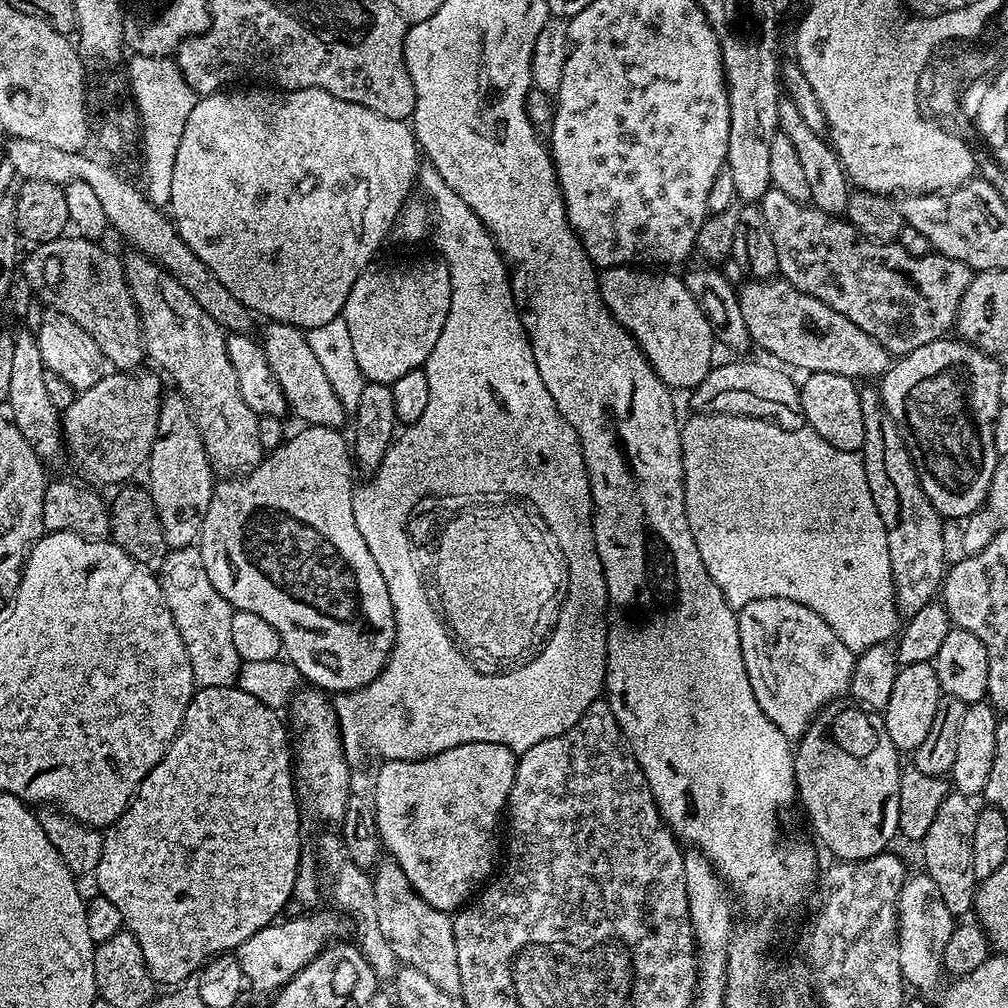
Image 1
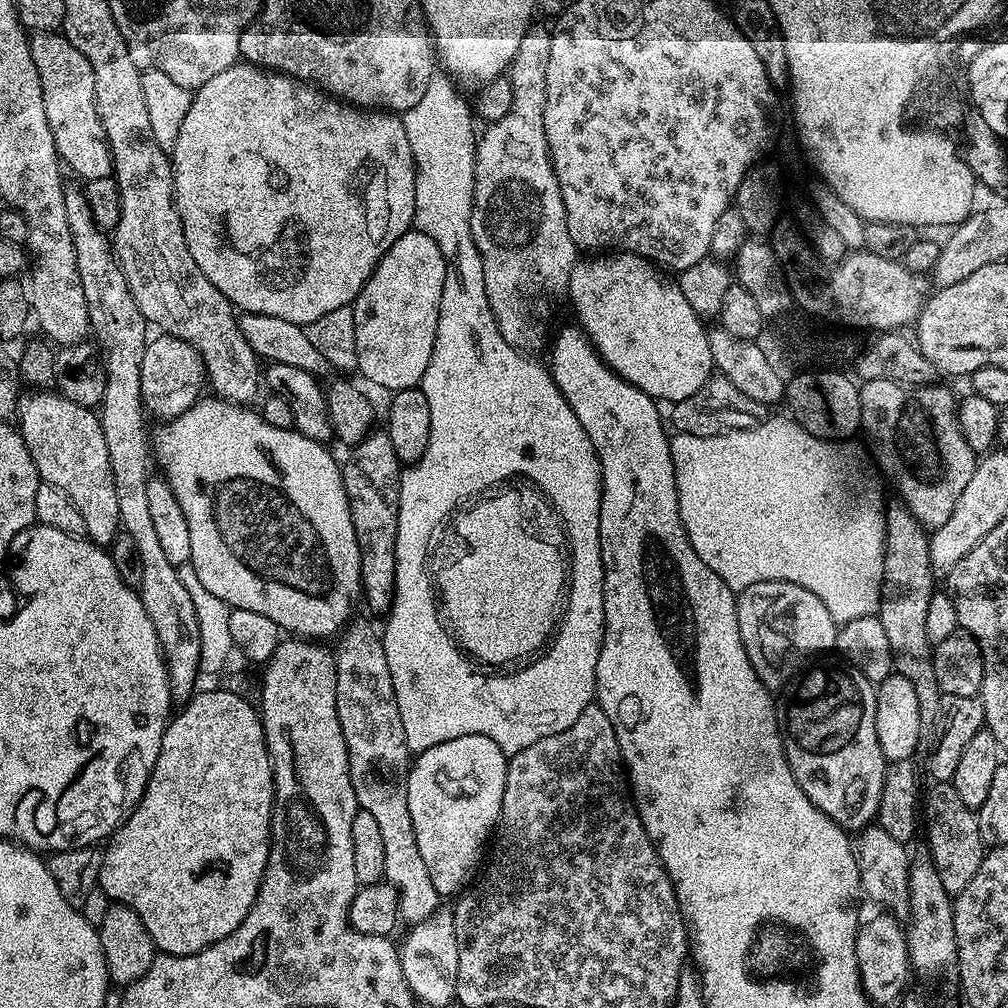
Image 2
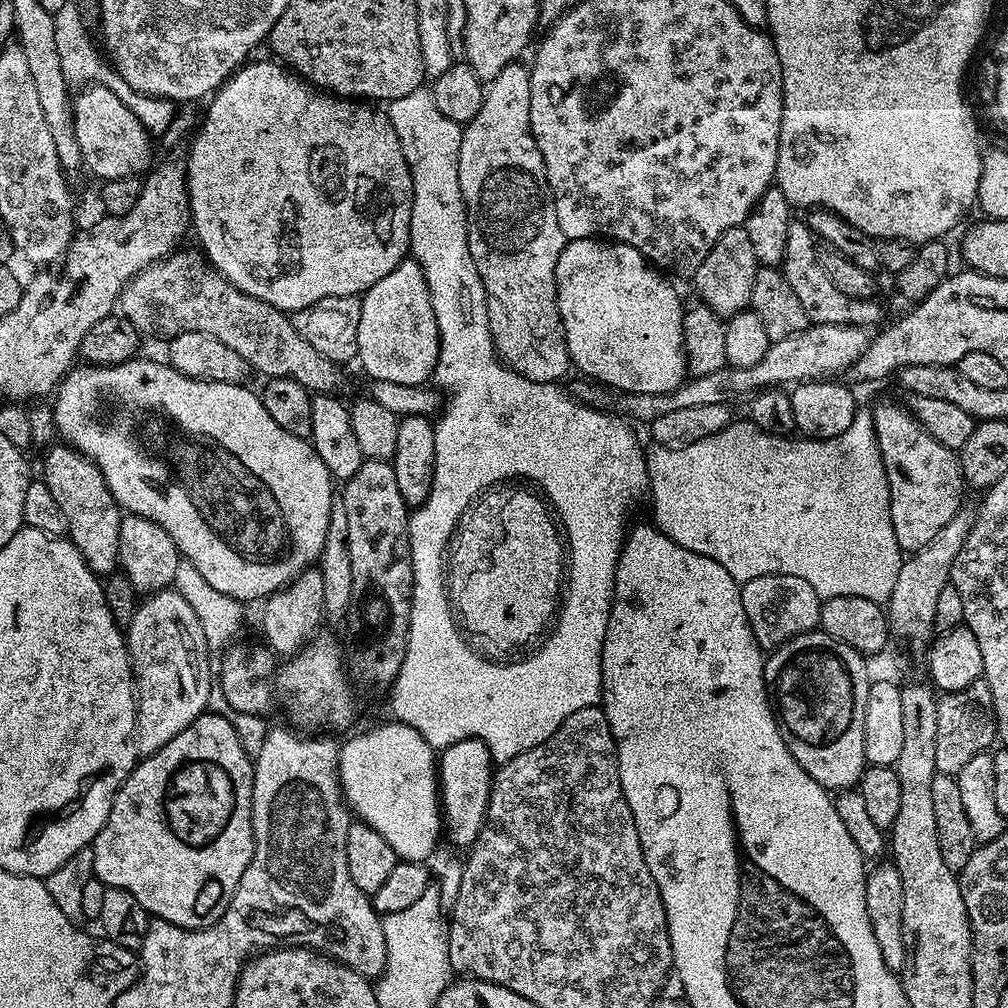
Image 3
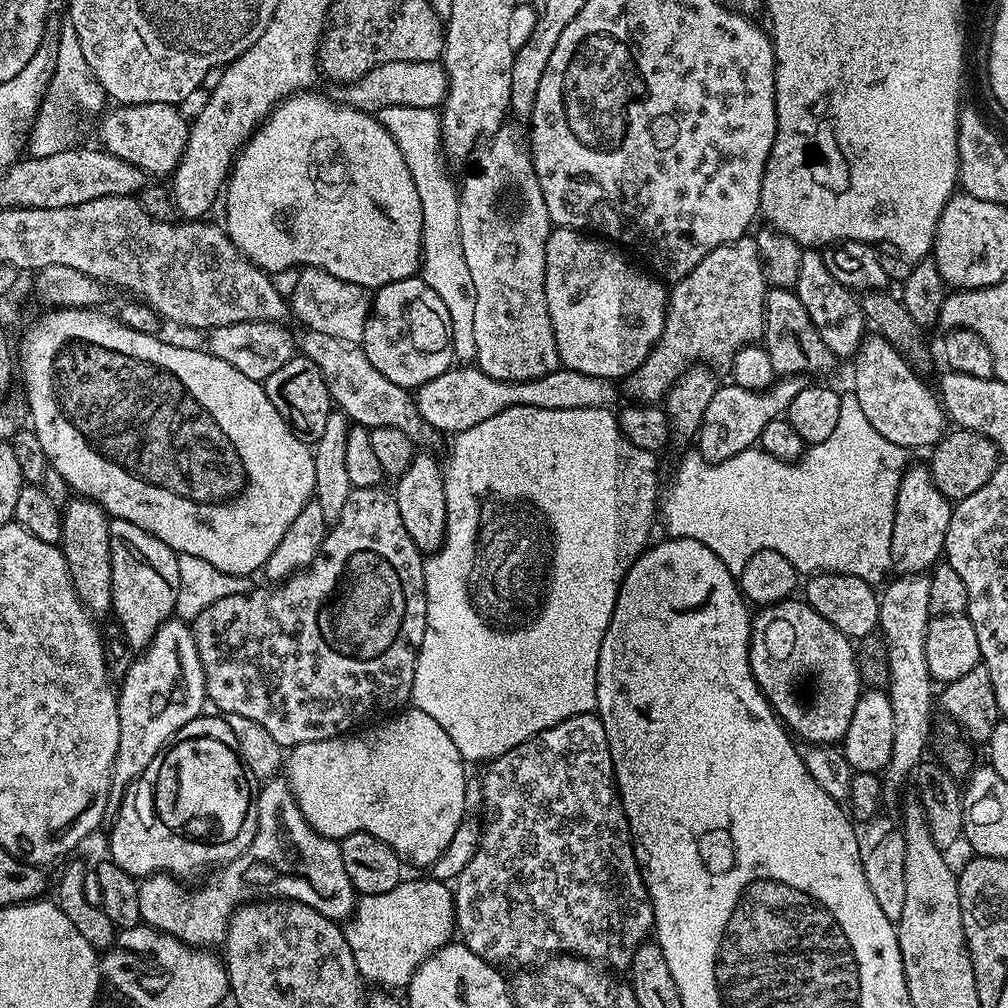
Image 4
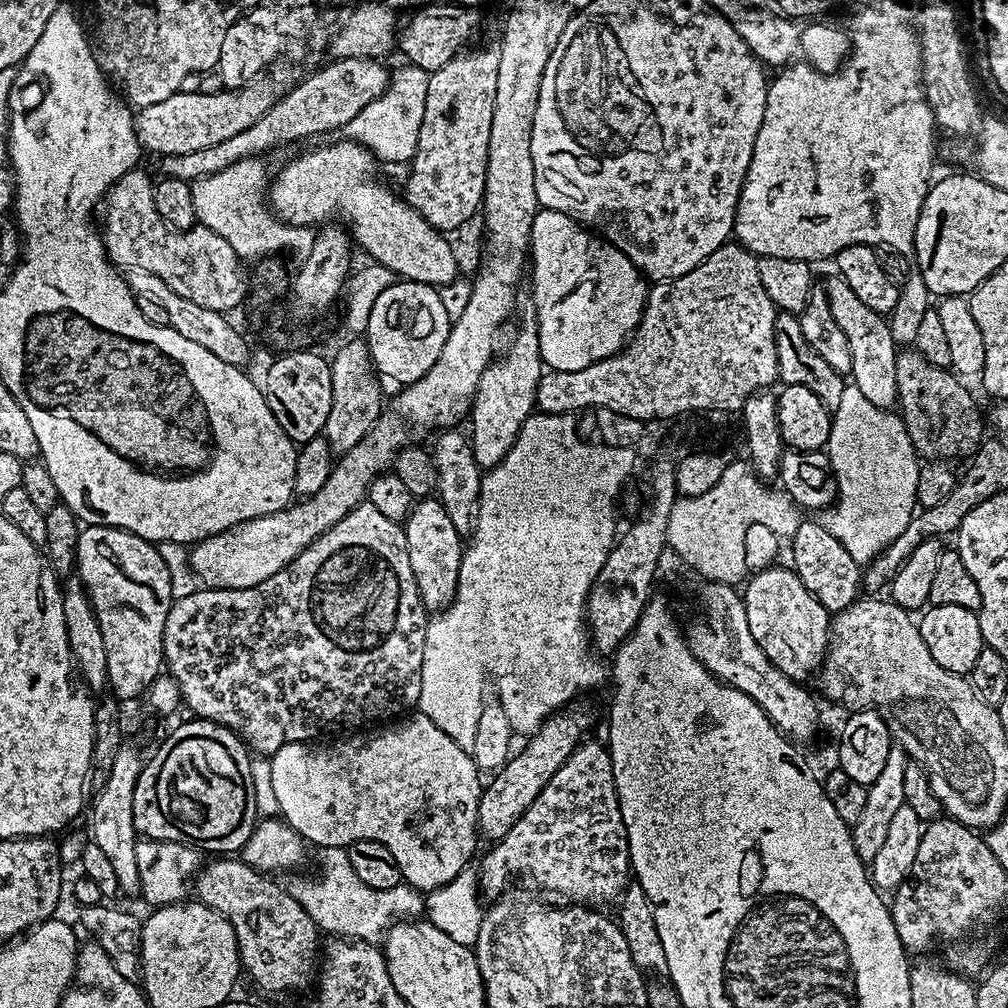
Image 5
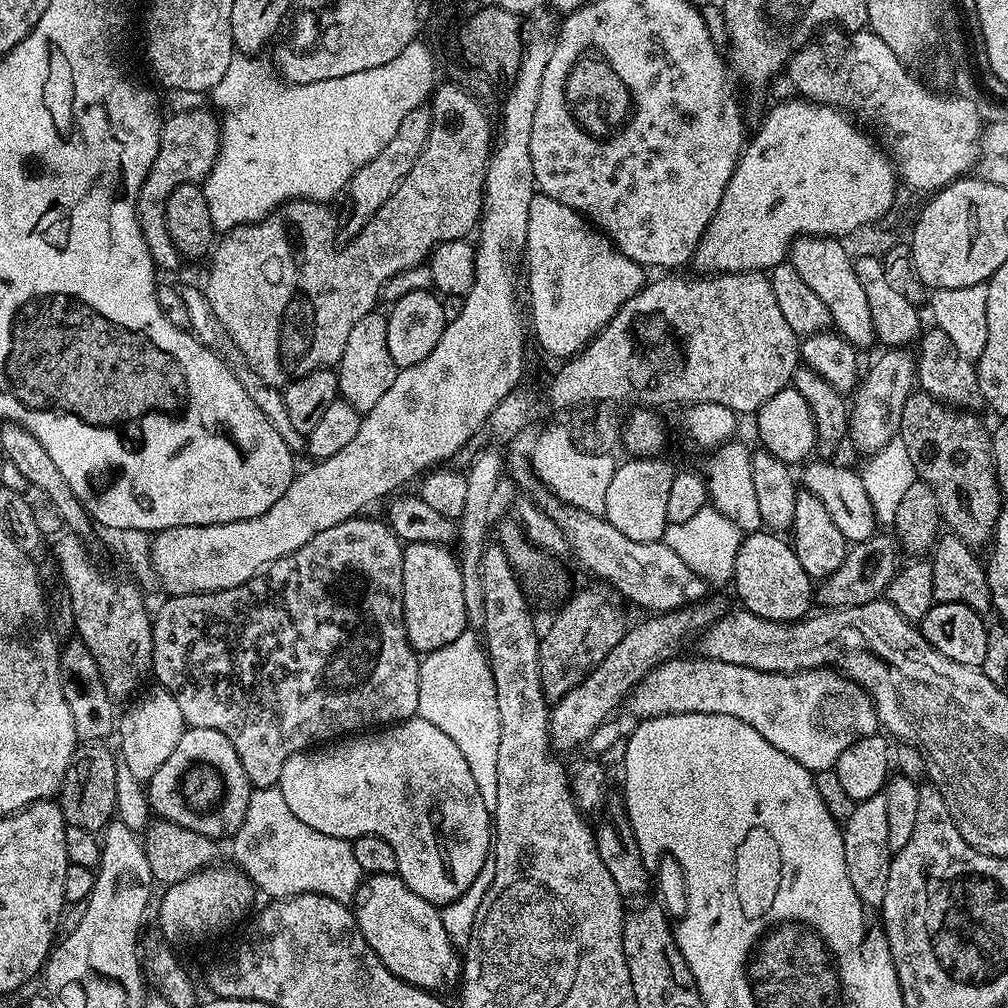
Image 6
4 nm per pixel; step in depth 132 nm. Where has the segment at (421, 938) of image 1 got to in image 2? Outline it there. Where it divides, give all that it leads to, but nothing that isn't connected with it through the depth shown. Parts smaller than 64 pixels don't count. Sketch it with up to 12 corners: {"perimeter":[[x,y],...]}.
{"perimeter":[[339,633],[336,709],[359,811],[408,926],[442,898],[410,822],[410,753],[384,641]]}

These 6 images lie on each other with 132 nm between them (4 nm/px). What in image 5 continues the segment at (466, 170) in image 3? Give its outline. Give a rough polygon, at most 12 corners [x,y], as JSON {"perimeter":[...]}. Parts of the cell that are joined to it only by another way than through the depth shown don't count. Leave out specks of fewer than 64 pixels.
{"perimeter":[[535,311],[486,366],[470,409],[481,470],[506,458],[545,374]]}

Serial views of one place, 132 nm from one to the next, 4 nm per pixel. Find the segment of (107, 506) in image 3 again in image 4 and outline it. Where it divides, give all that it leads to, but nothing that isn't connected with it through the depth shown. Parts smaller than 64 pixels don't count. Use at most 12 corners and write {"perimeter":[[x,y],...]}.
{"perimeter":[[72,498],[58,545],[93,618],[112,612],[110,519]]}

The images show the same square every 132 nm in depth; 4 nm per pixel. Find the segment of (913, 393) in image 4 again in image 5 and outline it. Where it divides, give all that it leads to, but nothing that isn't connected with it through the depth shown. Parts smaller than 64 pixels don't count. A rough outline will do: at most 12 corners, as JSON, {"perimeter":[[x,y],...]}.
{"perimeter":[[839,274],[823,285],[850,342],[851,383],[897,403],[898,346],[887,319]]}

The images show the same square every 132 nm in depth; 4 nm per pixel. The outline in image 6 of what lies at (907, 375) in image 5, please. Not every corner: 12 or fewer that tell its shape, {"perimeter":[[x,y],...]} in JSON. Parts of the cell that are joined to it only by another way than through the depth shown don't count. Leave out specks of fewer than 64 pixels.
{"perimeter":[[916,390],[898,439],[947,531],[991,541],[992,432]]}

